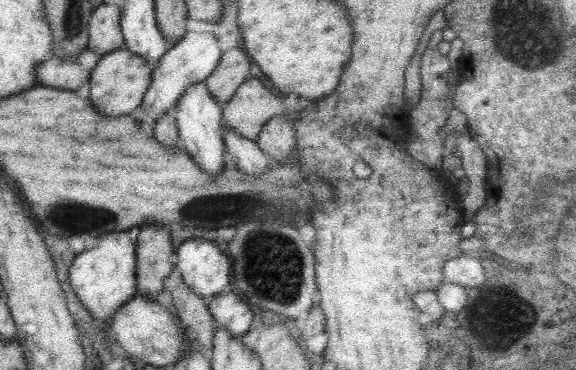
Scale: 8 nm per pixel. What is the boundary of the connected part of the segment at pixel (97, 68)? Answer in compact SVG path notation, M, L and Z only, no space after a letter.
M125 47L101 55L89 73L87 80L90 85L87 99L96 112L106 118L129 115L139 108L142 97L148 88L152 71L146 61L132 54Z

